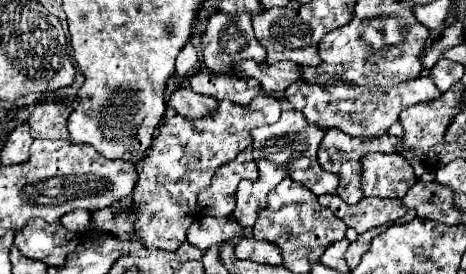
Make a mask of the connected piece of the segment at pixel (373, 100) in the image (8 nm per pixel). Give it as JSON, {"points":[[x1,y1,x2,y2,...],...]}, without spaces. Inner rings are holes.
{"points":[[415,78,407,84,397,84,395,88,359,88,349,82,337,82,337,84,309,84,309,82,295,82,285,90,287,102,305,114,309,124,319,126,321,130,337,128,349,136,363,138,363,140,373,140,391,128,399,120,399,114,419,102,431,102,437,100,441,92,433,84,433,80,427,78]]}

